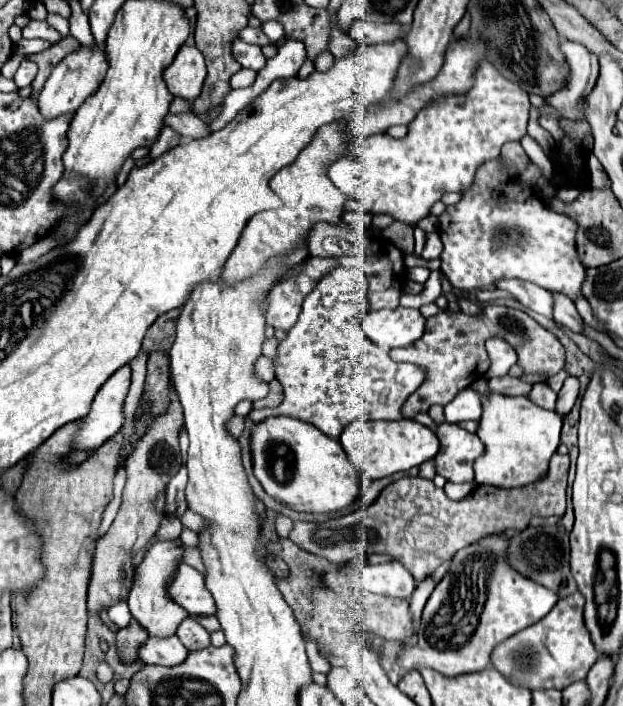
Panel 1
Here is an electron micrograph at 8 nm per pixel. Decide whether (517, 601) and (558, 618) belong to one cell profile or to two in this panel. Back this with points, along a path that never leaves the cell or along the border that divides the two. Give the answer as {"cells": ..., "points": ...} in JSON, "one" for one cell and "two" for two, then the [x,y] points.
{"cells":"two","points":[[506,640],[509,637],[515,636],[515,633],[519,634],[527,629],[527,627],[535,625],[537,621],[542,621],[560,599]]}

